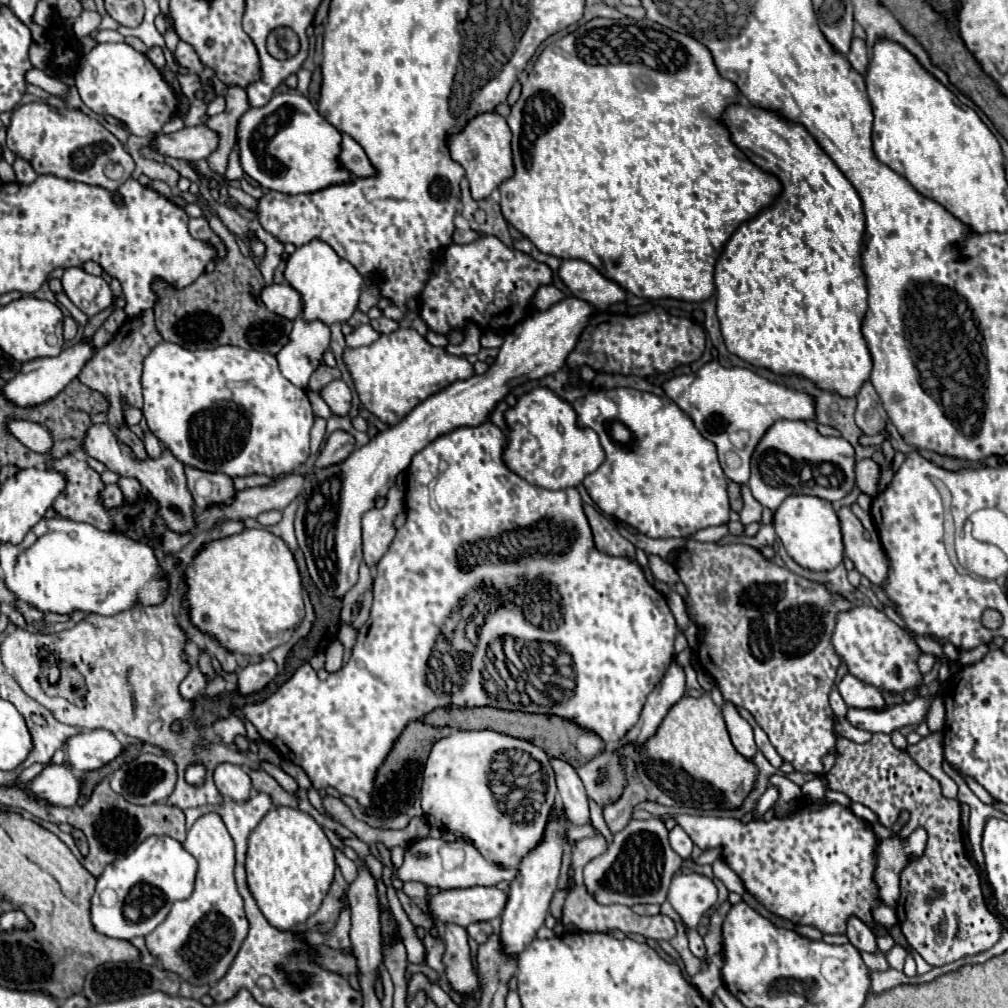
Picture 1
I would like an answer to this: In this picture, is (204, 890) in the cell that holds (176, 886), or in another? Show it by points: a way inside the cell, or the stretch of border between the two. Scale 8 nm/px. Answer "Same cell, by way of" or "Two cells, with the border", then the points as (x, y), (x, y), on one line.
Two cells, with the border (146, 937), (159, 924), (165, 921), (175, 902), (186, 900), (193, 893), (198, 862), (192, 854), (189, 854), (183, 848), (183, 843)

